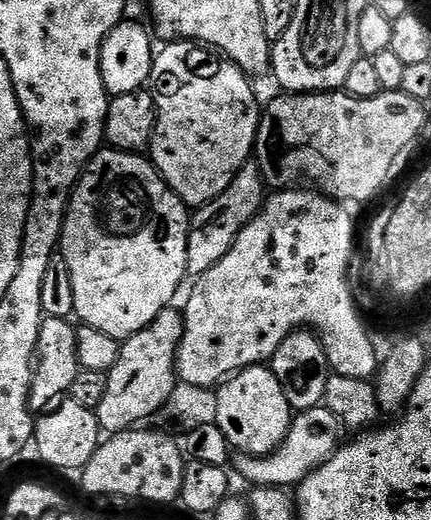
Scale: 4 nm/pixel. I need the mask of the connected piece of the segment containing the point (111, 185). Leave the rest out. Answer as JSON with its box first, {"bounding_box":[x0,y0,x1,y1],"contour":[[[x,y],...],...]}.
{"bounding_box":[61,149,189,341],"contour":[[[103,149],[91,158],[90,163],[83,168],[83,175],[79,178],[79,184],[71,195],[71,203],[67,206],[67,216],[63,226],[63,238],[61,240],[61,258],[65,265],[69,265],[69,277],[73,277],[73,301],[75,302],[75,315],[83,318],[82,322],[93,329],[101,329],[101,333],[109,333],[109,337],[120,341],[126,341],[132,335],[137,334],[145,325],[157,317],[165,308],[172,306],[176,301],[175,294],[179,291],[183,279],[188,278],[187,274],[187,225],[189,222],[189,208],[170,187],[166,181],[159,176],[154,163],[150,158],[142,154],[130,151],[114,149]]]}

